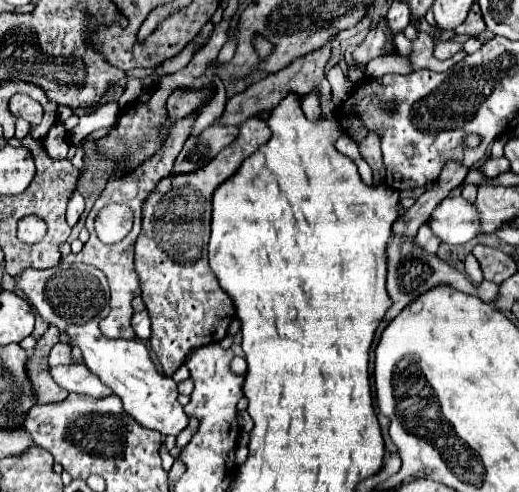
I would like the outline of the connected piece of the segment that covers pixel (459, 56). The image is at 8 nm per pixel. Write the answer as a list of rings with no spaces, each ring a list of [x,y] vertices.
[[[420,33],[418,39],[412,43],[412,53],[408,55],[408,59],[412,61],[412,67],[418,67],[418,69],[432,69],[432,71],[446,71],[450,69],[452,65],[456,65],[466,57],[464,50],[460,50],[450,59],[446,61],[438,61],[434,55],[432,55],[432,49],[434,49],[434,43],[430,39],[428,33]]]

